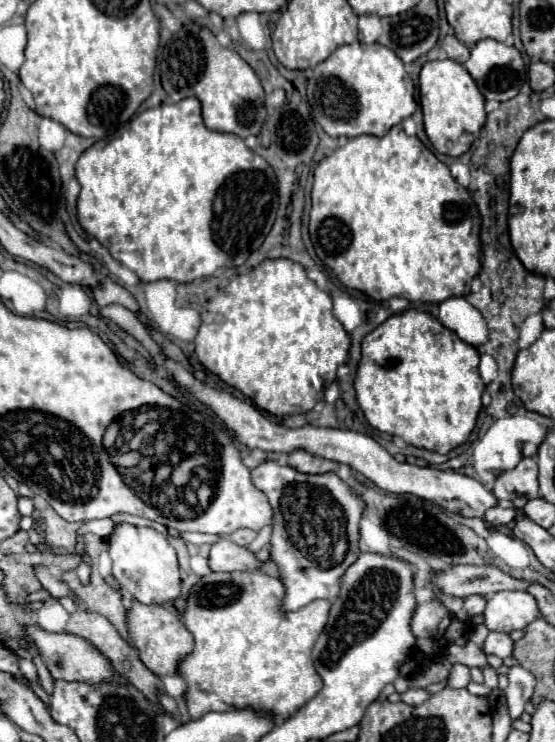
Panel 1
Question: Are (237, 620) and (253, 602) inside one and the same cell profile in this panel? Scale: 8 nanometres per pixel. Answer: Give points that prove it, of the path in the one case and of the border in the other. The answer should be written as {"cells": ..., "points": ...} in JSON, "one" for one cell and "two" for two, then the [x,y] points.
{"cells":"one","points":[[240,608]]}

